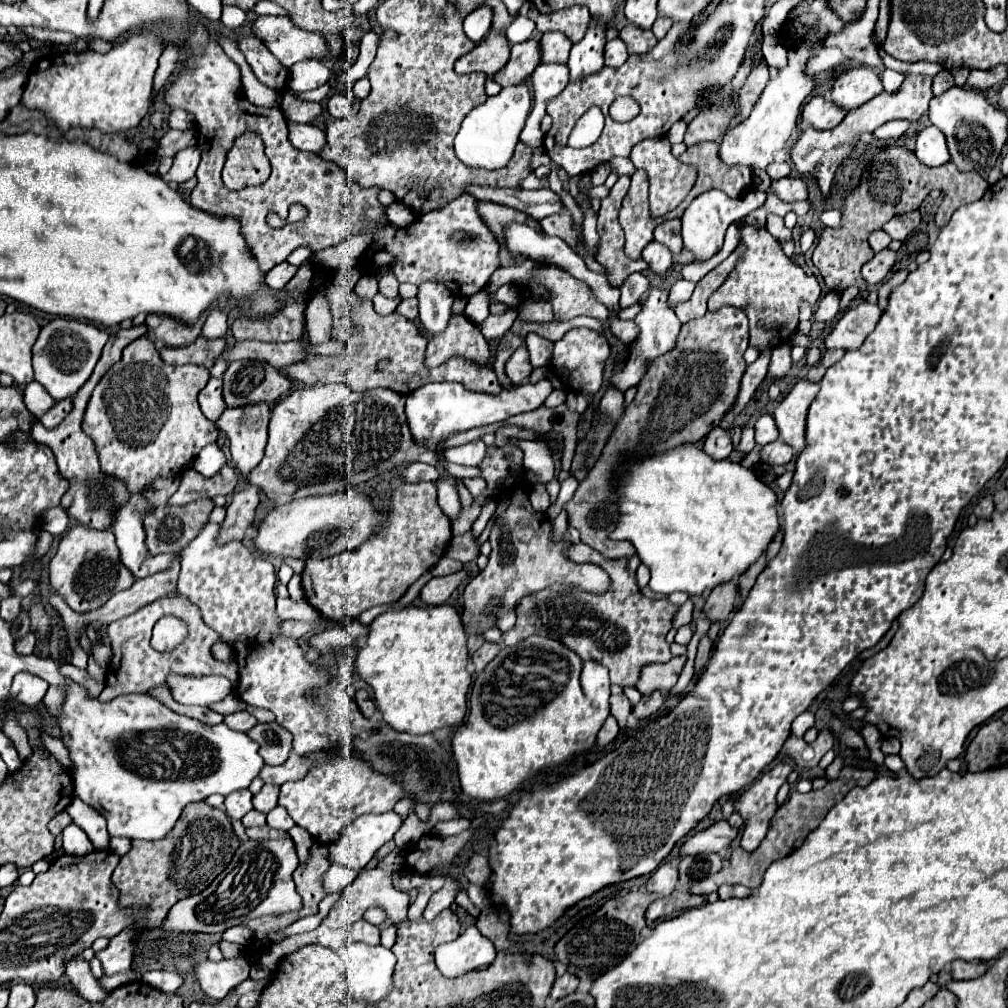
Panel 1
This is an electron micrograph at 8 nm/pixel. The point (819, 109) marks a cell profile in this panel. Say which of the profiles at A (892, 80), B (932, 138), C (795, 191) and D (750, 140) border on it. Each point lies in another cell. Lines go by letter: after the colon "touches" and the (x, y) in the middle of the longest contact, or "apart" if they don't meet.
A: apart
B: apart
C: apart
D: touches (800, 113)

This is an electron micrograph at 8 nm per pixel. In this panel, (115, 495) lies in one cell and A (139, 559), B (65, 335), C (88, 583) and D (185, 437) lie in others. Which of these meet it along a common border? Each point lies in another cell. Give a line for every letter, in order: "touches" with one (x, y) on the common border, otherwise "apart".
A: touches (118, 507)
B: touches (93, 369)
C: touches (95, 528)
D: touches (90, 436)

